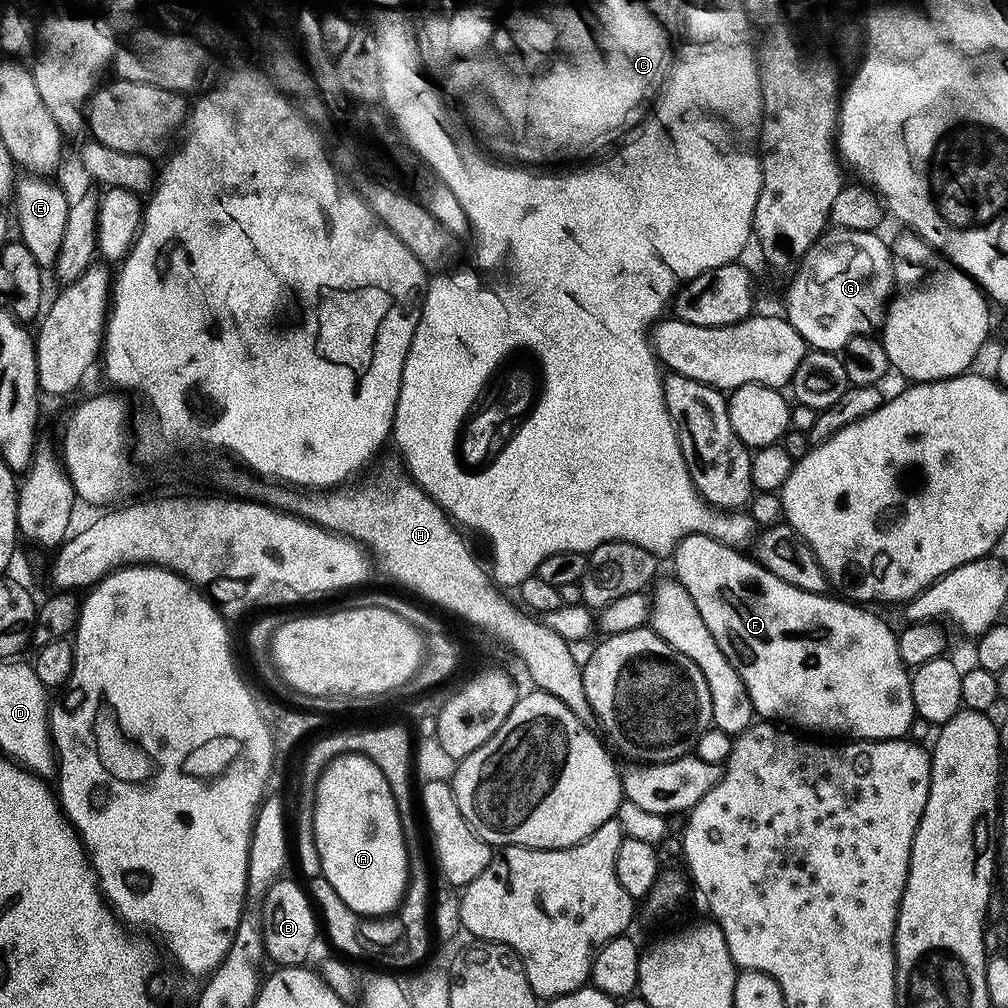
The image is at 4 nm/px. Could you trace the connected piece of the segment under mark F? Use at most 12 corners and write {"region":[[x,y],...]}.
{"region":[[700,532],[675,579],[755,715],[917,719],[897,633]]}

